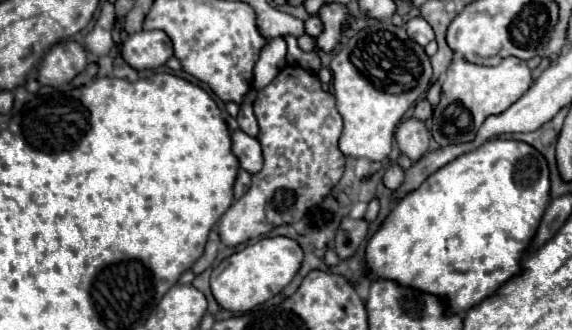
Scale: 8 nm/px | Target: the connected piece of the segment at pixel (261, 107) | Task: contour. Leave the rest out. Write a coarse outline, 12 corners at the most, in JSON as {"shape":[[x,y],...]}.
{"shape":[[315,74],[259,90],[265,164],[219,218],[225,246],[297,222],[343,176]]}

